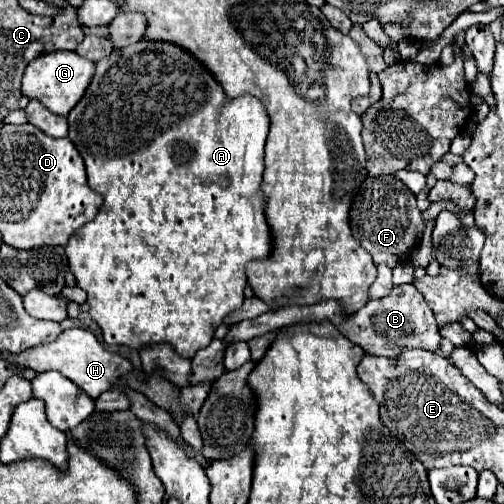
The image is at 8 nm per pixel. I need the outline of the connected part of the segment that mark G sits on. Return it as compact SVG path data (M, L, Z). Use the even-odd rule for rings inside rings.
M74 51L46 53L28 63L22 79L22 95L28 99L38 99L52 113L68 115L70 109L80 101L86 87L90 85L92 75L94 75L94 63L76 55Z

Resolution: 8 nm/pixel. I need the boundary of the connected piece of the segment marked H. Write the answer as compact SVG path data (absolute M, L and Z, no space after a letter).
M80 327L64 331L56 341L52 341L48 345L40 345L40 347L28 349L28 351L24 351L20 355L6 353L4 357L10 363L16 363L22 369L34 369L36 373L58 371L64 377L68 377L74 385L78 385L86 395L90 395L90 399L98 399L98 395L102 395L104 391L112 389L112 385L120 377L128 375L134 369L134 365L128 359L120 357L118 353L112 353L112 351L104 349L102 343L88 329L80 329Z

